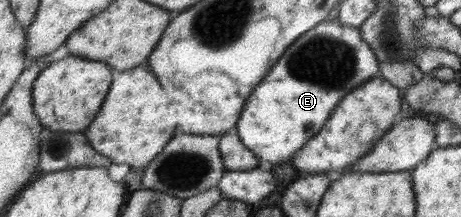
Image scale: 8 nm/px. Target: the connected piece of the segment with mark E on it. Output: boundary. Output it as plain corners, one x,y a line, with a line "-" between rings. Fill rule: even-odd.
326,20
299,37
288,53
276,63
260,89
248,99
248,109
240,119
240,137
264,165
290,161
326,125
336,105
381,71
379,58
360,28
-
298,63
298,73
296,73

